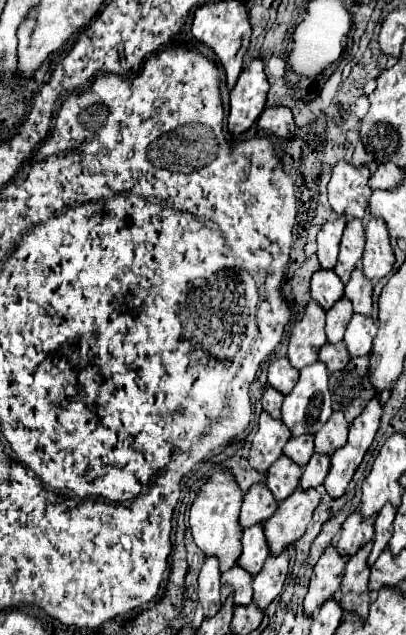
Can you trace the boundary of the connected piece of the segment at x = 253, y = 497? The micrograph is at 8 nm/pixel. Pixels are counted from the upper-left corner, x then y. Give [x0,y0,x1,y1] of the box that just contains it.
[240,483,278,529]

